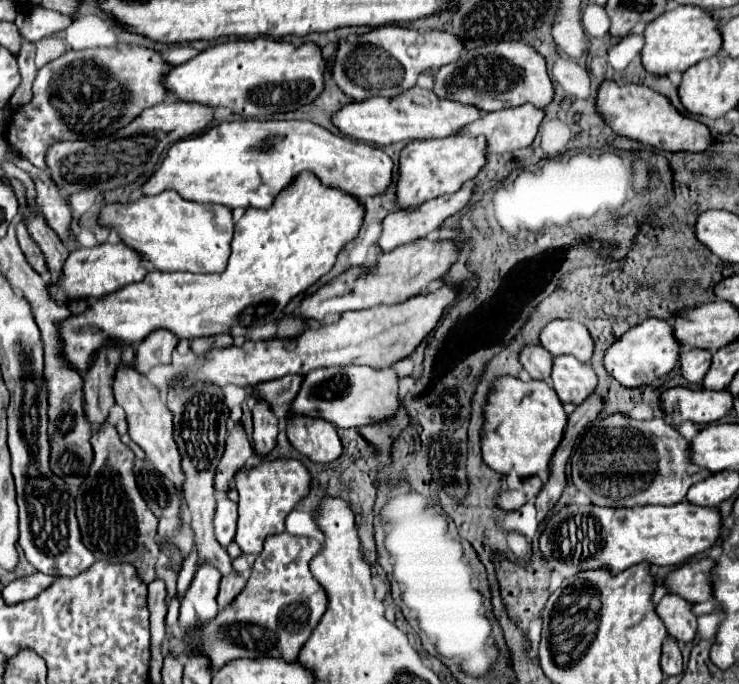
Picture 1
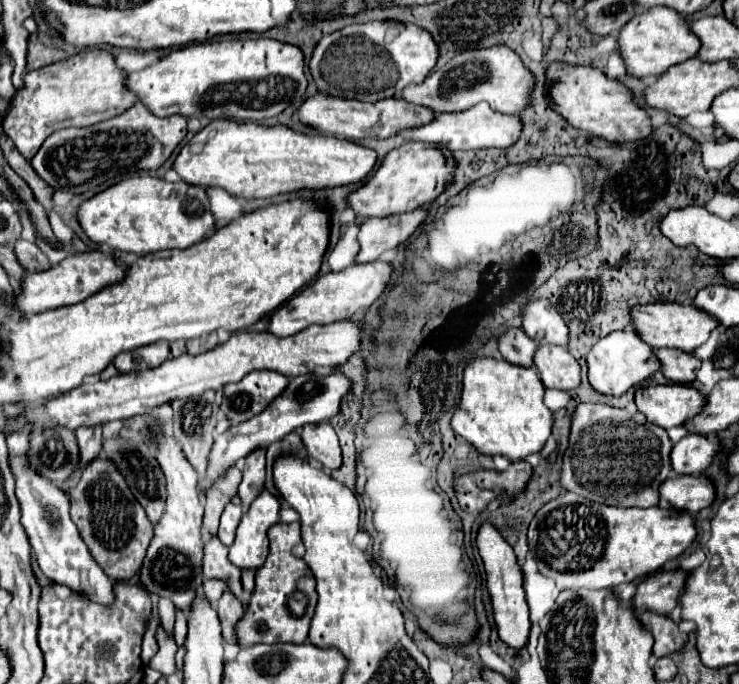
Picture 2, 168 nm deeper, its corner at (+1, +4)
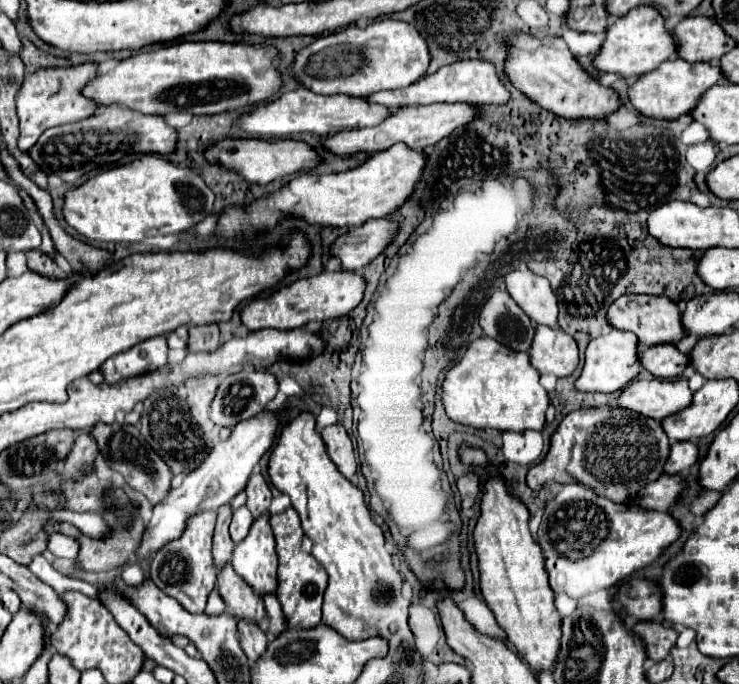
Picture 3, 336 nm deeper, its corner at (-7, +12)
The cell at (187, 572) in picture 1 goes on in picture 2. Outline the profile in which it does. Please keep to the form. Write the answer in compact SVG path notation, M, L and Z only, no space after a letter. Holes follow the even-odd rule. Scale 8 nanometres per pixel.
M178 608L176 610L176 624L174 624L174 634L176 634L176 644L182 646L186 638L186 614Z

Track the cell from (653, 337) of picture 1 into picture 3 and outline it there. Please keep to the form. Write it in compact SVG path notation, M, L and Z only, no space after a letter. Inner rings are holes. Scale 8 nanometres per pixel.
M610 330L590 340L584 354L584 368L580 372L580 378L574 382L574 388L580 392L606 392L606 394L622 390L640 372L636 348L638 348L636 336L632 332L622 330Z

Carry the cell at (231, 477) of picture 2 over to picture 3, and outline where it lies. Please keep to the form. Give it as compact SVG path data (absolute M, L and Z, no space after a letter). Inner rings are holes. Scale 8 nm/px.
M224 504L218 510L218 522L216 522L216 532L214 532L214 546L212 546L212 554L214 554L214 566L220 572L232 558L232 550L234 550L234 542L228 534L228 524L230 524L230 516L232 510L228 504Z

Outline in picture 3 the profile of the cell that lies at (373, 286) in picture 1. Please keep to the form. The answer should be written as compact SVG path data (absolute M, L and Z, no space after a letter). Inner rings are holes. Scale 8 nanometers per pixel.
M322 272L318 276L296 280L290 286L282 286L280 290L272 292L268 298L254 298L242 310L240 318L248 330L292 330L300 328L308 322L324 322L338 316L346 316L346 312L354 310L364 294L364 280L352 272Z

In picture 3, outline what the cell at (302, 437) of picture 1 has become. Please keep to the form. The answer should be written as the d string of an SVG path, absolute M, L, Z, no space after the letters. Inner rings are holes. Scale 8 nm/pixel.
M334 424L334 426L326 426L322 432L322 438L326 442L328 454L334 460L334 464L338 466L338 470L352 480L354 472L356 472L356 458L354 458L354 446L352 440L348 438L344 426Z

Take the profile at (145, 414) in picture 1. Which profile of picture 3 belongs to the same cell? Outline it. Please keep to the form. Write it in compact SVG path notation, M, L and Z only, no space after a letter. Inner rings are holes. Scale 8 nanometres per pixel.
M202 512L202 516L192 516L182 540L176 544L168 544L158 556L152 558L152 580L162 588L168 596L176 598L188 612L204 612L208 594L216 586L216 572L212 560L212 534L216 524L216 512Z

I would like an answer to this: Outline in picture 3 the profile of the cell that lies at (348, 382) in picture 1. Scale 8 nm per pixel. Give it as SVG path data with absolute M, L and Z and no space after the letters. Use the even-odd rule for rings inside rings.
M258 414L234 426L232 436L212 448L210 456L206 458L206 464L202 464L198 472L190 472L190 476L186 476L178 488L170 490L170 494L160 504L154 506L154 516L146 524L142 542L136 550L136 558L138 560L150 558L158 550L162 550L166 544L182 536L182 532L186 530L186 520L190 516L204 510L218 510L220 506L228 504L238 492L242 492L246 488L246 482L254 466L258 464L262 454L272 446L276 428L278 428L278 414Z

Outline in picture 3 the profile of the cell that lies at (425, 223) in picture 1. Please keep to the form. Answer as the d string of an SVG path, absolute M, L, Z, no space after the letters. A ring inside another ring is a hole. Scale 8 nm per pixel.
M386 218L368 220L366 224L354 228L354 232L346 232L336 238L330 246L330 254L340 260L342 270L362 270L382 252L382 248L386 248L390 236L394 236L394 228L396 224Z

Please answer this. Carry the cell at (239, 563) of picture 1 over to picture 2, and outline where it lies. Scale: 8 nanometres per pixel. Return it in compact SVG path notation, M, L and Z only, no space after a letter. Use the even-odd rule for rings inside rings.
M212 578L212 580L206 580L202 584L202 590L204 590L204 596L212 602L212 606L218 602L218 598L222 596L222 592L228 588L228 584L224 580L218 580L218 578Z

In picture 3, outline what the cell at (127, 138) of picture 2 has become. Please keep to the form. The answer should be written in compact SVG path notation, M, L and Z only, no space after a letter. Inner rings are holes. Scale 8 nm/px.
M102 108L100 114L94 114L86 120L48 128L38 142L28 150L30 158L46 172L56 174L64 182L76 182L82 176L92 176L106 168L128 164L128 154L156 154L168 156L174 152L178 134L174 128L166 126L160 116L146 116L140 112L130 112L130 108Z

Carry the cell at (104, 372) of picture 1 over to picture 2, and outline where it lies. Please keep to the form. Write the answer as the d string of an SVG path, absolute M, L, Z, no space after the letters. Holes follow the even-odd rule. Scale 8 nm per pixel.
M80 426L76 430L80 444L80 460L90 462L102 452L102 426Z

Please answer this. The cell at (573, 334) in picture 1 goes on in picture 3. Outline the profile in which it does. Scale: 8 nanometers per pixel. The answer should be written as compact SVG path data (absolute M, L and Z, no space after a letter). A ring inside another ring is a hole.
M516 268L506 274L506 290L534 322L546 326L558 324L556 296L546 278L528 268Z

